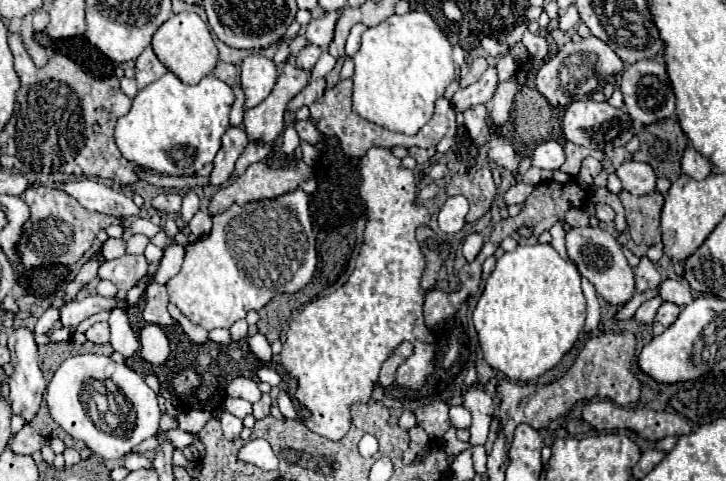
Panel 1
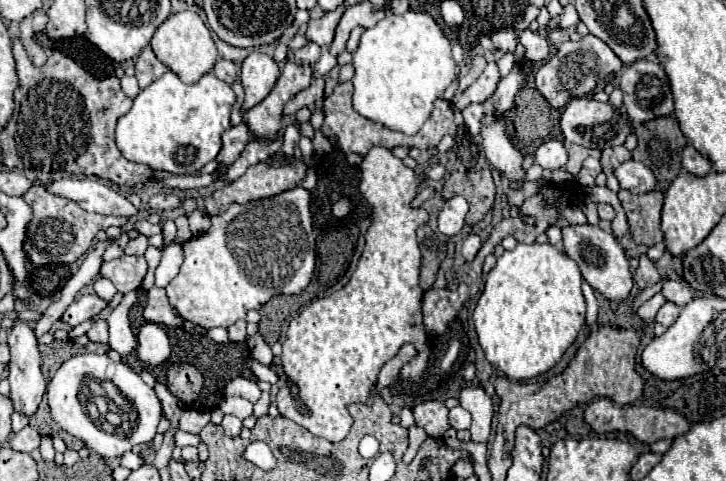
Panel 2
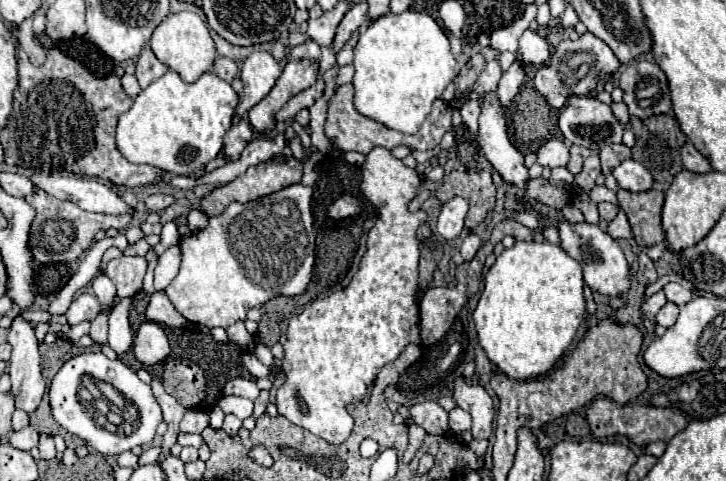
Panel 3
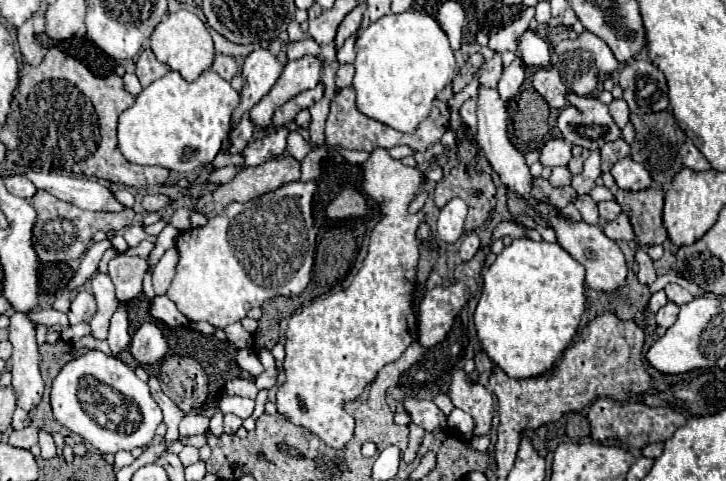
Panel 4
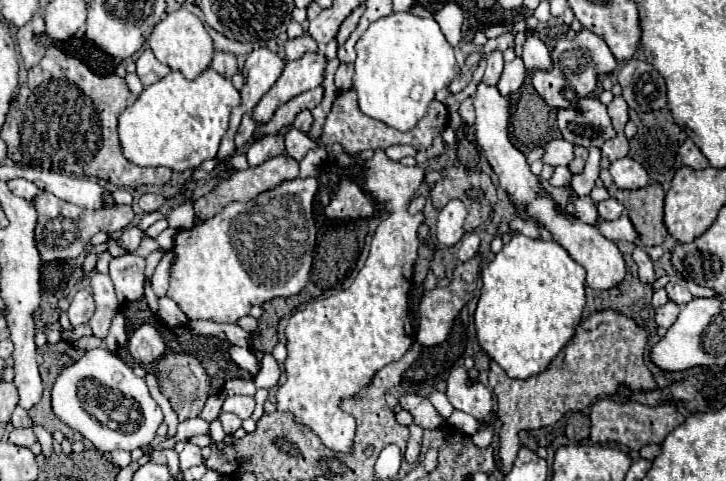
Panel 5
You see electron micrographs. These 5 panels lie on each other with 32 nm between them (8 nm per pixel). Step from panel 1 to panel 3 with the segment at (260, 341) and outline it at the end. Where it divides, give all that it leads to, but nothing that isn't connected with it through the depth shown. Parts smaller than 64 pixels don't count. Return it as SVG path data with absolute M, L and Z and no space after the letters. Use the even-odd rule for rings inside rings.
M256 342L256 346L254 346L252 354L254 354L254 356L256 356L264 366L274 368L274 356L272 356L272 352L270 352L270 348L268 348L268 346L264 346L264 344L258 344L258 342Z

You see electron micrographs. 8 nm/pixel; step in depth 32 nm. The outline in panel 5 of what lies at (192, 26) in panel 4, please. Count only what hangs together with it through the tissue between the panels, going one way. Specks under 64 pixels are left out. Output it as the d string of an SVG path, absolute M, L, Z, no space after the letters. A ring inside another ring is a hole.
M178 10L178 12L170 12L164 16L164 20L160 20L160 24L156 24L156 28L152 30L150 38L150 48L154 52L154 56L168 64L172 70L178 70L184 74L186 80L194 80L198 78L206 68L210 68L212 56L214 56L214 48L212 48L212 38L206 30L206 26L200 22L198 16L194 16L188 10Z

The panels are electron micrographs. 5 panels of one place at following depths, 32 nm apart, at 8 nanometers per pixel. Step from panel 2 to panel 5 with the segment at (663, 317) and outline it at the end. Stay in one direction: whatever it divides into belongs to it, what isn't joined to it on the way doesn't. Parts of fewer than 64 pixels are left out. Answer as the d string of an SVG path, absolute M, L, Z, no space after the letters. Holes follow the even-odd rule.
M668 302L656 310L656 324L662 328L670 328L680 314L680 306L674 302Z

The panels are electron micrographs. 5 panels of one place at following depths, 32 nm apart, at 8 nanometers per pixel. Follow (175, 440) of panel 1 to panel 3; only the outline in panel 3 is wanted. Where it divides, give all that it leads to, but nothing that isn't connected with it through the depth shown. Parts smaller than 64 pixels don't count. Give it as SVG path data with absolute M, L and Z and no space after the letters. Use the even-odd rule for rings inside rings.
M184 432L178 434L178 440L176 442L180 446L194 446L194 448L198 448L200 444L204 444L204 440L202 440L200 434L184 434Z

